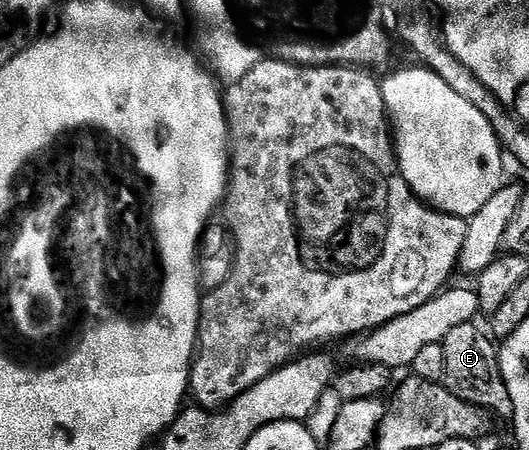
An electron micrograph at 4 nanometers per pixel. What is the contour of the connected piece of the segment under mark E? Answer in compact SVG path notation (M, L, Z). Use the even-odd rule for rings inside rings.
M475 322L458 325L458 329L450 329L450 333L446 333L443 342L446 353L443 382L448 390L471 403L473 407L482 407L497 416L498 414L507 416L511 412L512 402L504 379L500 376L497 344L483 330L480 332L476 326Z

